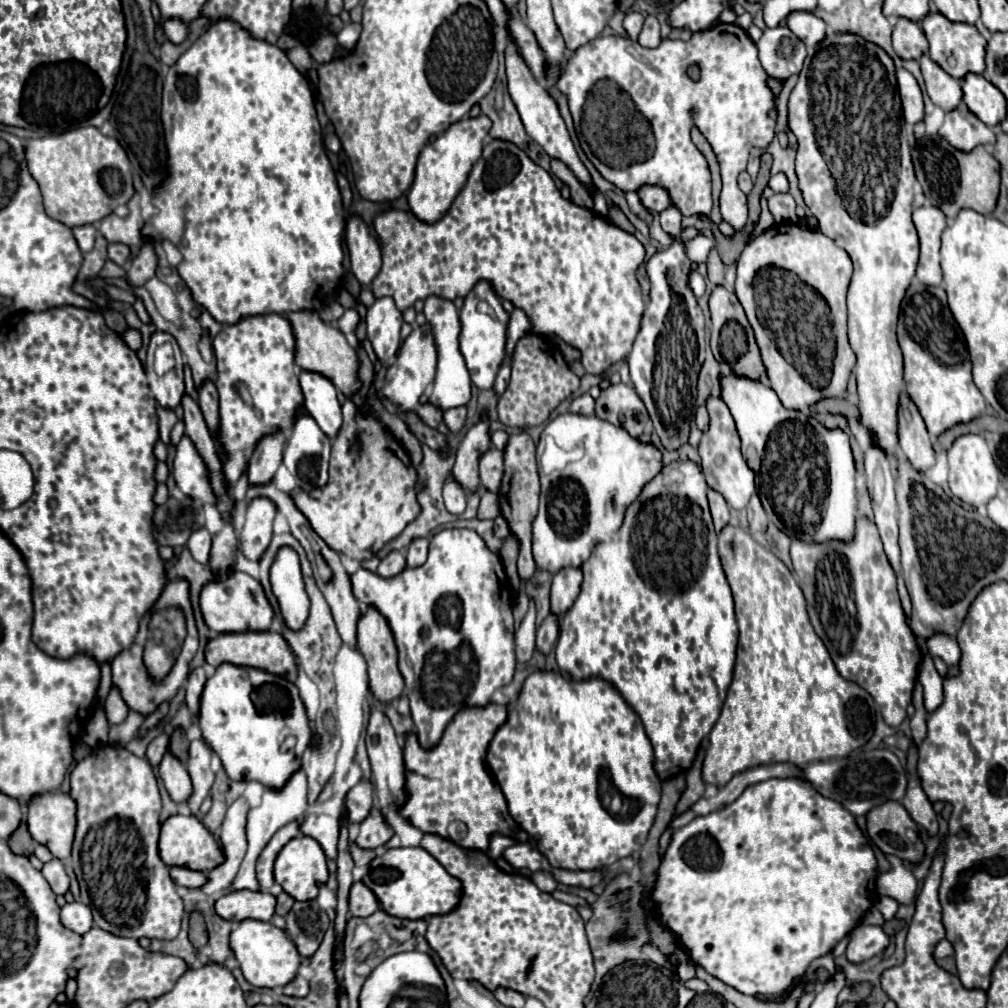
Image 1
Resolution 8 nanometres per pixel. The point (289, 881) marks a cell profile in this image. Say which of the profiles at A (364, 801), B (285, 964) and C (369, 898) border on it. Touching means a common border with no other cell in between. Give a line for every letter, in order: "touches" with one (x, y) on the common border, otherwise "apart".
A: apart
B: apart
C: apart

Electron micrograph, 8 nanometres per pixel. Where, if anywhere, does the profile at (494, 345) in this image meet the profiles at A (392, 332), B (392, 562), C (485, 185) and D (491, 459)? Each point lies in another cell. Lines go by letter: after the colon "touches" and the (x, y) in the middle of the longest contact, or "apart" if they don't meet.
A: apart
B: apart
C: touches (489, 283)
D: apart

